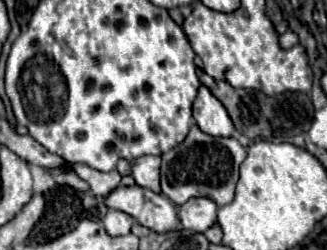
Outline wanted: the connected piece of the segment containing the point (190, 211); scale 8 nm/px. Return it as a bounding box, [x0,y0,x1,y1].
[178,197,218,231]

